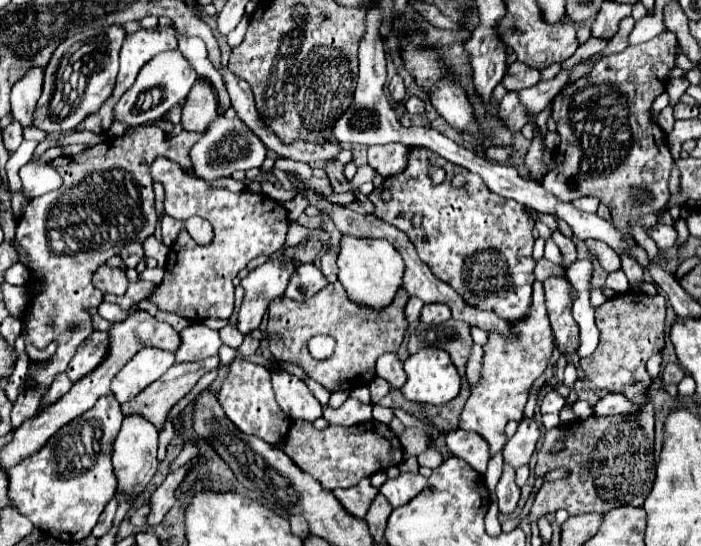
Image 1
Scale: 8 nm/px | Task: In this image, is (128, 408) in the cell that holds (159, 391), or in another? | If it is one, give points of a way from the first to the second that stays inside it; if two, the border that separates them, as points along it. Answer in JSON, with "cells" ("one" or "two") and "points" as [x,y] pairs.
{"cells":"one","points":[[145,397]]}

